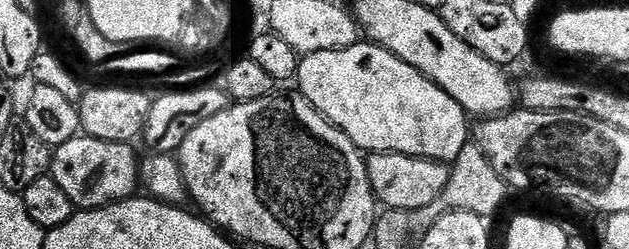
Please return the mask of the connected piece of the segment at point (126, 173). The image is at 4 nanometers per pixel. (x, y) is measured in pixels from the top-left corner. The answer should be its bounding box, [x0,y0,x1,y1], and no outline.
[49,135,141,210]

